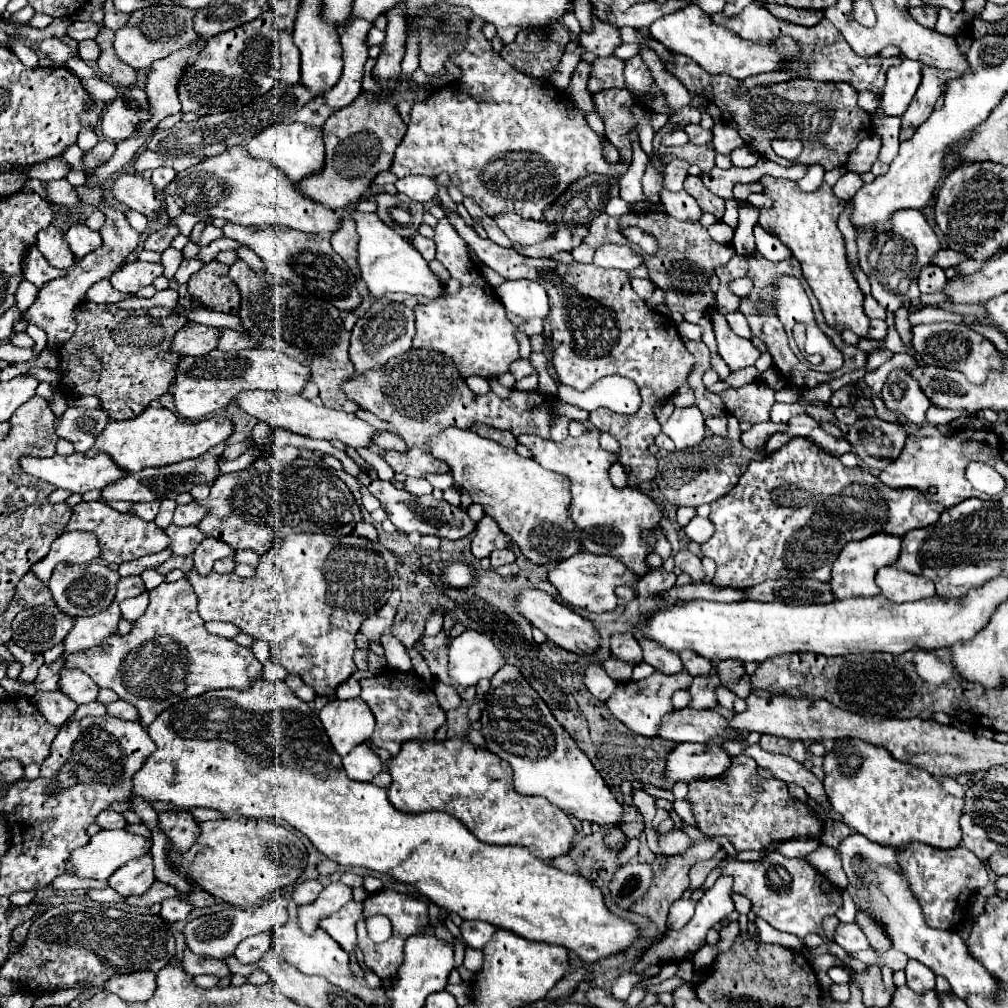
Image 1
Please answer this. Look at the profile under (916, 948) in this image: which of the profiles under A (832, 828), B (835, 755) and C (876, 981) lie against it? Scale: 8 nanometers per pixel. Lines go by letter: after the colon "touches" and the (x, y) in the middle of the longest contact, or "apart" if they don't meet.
A: touches (844, 838)
B: touches (873, 840)
C: apart

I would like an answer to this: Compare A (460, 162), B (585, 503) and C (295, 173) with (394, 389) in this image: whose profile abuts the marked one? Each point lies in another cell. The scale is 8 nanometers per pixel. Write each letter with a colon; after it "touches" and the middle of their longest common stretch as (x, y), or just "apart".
A: apart
B: touches (541, 437)
C: apart

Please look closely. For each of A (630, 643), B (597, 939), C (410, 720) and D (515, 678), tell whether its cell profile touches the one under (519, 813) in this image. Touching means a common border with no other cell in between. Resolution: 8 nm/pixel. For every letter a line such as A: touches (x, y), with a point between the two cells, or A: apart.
A: apart
B: touches (466, 827)
C: touches (411, 739)
D: touches (514, 784)

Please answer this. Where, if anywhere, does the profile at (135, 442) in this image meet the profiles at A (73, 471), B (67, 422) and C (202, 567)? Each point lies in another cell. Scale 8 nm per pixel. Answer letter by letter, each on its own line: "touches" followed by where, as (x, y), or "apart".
A: touches (114, 461)
B: touches (97, 436)
C: apart

